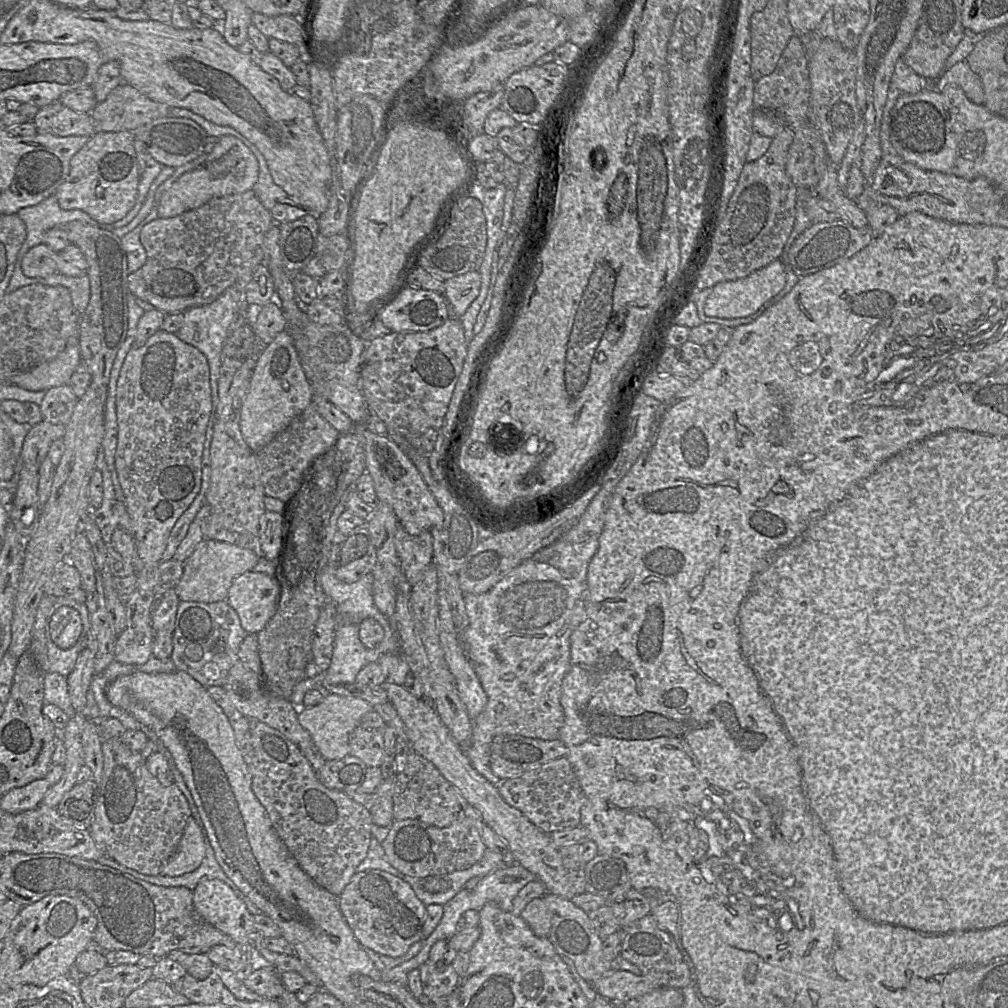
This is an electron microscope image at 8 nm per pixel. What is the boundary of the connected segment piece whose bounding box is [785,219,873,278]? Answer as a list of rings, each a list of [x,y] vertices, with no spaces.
[[[843,220],[812,223],[791,245],[787,254],[787,265],[800,278],[829,268],[866,247],[873,239],[871,229],[856,228]]]

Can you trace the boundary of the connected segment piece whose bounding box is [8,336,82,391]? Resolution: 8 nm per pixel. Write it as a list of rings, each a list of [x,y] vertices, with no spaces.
[[[79,337],[69,338],[65,349],[54,359],[35,368],[15,374],[8,382],[30,391],[46,391],[49,388],[68,385],[76,367],[82,361]]]

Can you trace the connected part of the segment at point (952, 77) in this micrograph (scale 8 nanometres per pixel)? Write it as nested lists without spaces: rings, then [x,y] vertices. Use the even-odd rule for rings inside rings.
[[[965,60],[945,69],[935,83],[938,87],[958,86],[973,103],[984,103],[981,80]]]

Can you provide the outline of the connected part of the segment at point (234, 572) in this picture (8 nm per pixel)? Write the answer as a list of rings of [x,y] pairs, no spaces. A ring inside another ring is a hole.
[[[214,539],[200,541],[183,565],[183,572],[174,586],[180,601],[212,603],[225,600],[235,578],[250,571],[260,557],[252,550]]]

